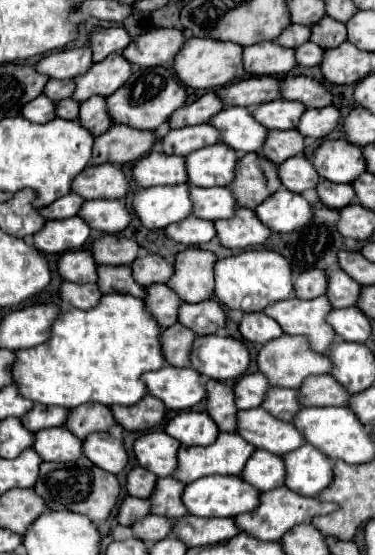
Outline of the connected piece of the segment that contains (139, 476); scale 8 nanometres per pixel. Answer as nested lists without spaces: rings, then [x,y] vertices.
[[[134,467],[128,477],[126,477],[126,491],[132,497],[140,497],[140,499],[148,499],[150,493],[154,491],[158,477],[154,477],[154,473],[142,469],[142,467]]]

